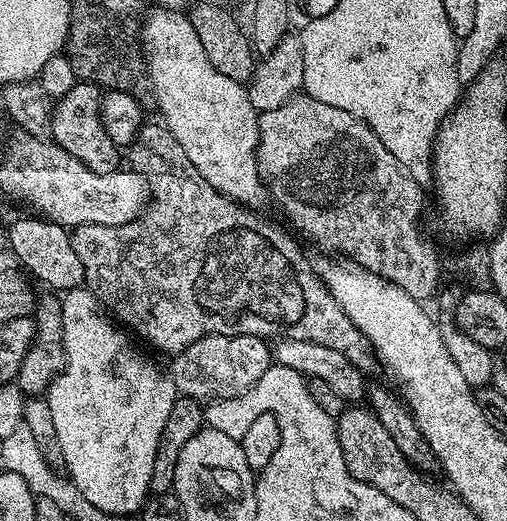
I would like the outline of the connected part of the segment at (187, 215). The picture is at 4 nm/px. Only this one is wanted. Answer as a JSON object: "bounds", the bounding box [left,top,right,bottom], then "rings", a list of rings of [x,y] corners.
{"bounds":[70,122,373,372],"rings":[[[148,122],[141,128],[139,135],[157,135],[157,141],[149,143],[151,147],[147,151],[139,151],[139,147],[137,147],[137,151],[133,153],[133,162],[129,164],[130,170],[136,171],[147,183],[149,202],[146,211],[139,218],[125,225],[116,227],[81,225],[70,232],[71,244],[74,251],[77,252],[77,258],[81,260],[84,284],[87,290],[92,291],[99,298],[99,302],[103,304],[104,308],[124,328],[132,327],[137,334],[144,335],[157,350],[168,351],[168,356],[171,357],[178,355],[189,345],[193,345],[193,341],[206,335],[257,335],[264,341],[280,339],[317,341],[317,345],[326,345],[328,349],[337,349],[337,353],[345,353],[345,357],[349,357],[351,364],[359,368],[360,371],[370,372],[371,363],[373,364],[373,352],[367,340],[355,328],[353,321],[349,321],[347,314],[339,308],[334,297],[327,292],[320,272],[316,268],[315,271],[311,268],[311,263],[303,256],[302,249],[277,224],[262,219],[259,213],[248,209],[244,204],[234,203],[232,199],[225,197],[217,189],[213,189],[213,185],[209,185],[209,181],[205,181],[205,177],[201,177],[201,173],[197,173],[197,169],[193,169],[193,161],[189,161],[189,157],[185,157],[185,149],[181,149],[181,145],[177,145],[177,137],[173,137],[173,133],[169,133],[169,129],[163,126],[162,122]]]}

